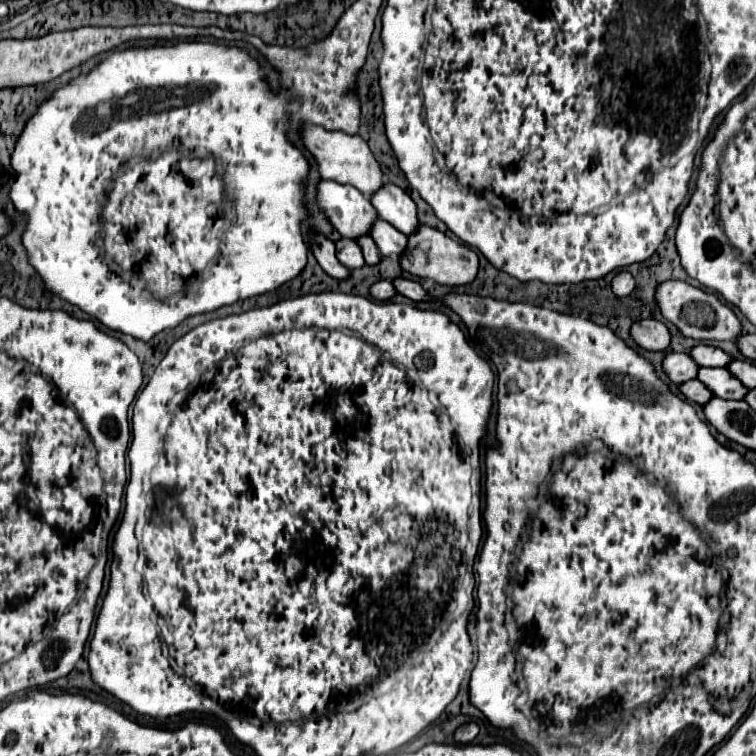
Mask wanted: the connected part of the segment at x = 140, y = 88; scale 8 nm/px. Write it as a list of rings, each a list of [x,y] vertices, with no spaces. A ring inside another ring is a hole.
[[[181,41],[177,45],[165,45],[165,47],[113,51],[107,59],[99,63],[99,67],[95,67],[87,75],[73,79],[69,85],[59,89],[49,101],[41,105],[37,117],[33,117],[29,125],[25,125],[25,133],[21,133],[15,145],[15,151],[11,155],[11,163],[13,163],[13,169],[17,171],[17,179],[11,187],[9,197],[13,199],[15,209],[23,213],[27,219],[23,245],[29,251],[31,265],[43,277],[47,289],[57,293],[65,301],[77,305],[87,315],[93,315],[105,327],[127,333],[141,341],[149,341],[155,333],[163,329],[177,327],[183,319],[191,315],[213,311],[223,305],[231,305],[235,301],[273,291],[281,283],[297,277],[307,263],[307,245],[305,245],[305,237],[301,235],[301,221],[307,217],[303,209],[301,179],[307,175],[309,163],[303,157],[303,153],[285,139],[287,113],[289,113],[287,105],[277,103],[269,95],[263,75],[259,71],[259,63],[251,59],[249,53],[243,49],[225,47],[217,41]],[[137,157],[149,159],[143,163],[141,179],[135,185],[125,183],[123,177],[117,179],[123,165]],[[219,163],[224,169],[225,191],[223,191],[223,179],[217,169]],[[225,192],[228,202],[223,207]],[[101,217],[103,217],[105,233],[101,233],[101,223],[99,223]],[[201,269],[205,269],[205,275],[209,271],[209,277],[195,279],[201,275]]]

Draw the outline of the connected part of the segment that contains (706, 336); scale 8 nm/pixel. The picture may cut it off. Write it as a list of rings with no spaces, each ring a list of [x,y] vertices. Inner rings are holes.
[[[683,281],[659,283],[655,289],[655,301],[661,315],[667,321],[671,321],[685,337],[691,337],[697,341],[709,341],[709,339],[733,341],[741,333],[739,319],[727,305],[723,305],[713,293],[707,293],[689,283],[683,283]]]

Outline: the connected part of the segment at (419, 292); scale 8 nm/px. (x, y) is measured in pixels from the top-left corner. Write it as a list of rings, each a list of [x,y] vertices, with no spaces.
[[[397,277],[397,279],[393,279],[393,287],[395,287],[397,293],[401,293],[401,295],[413,299],[413,301],[423,301],[423,299],[427,299],[427,293],[423,291],[423,287],[421,287],[417,281],[413,281],[413,279]]]

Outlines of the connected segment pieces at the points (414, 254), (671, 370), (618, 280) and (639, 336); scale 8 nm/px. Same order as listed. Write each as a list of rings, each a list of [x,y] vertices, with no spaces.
[[[419,225],[417,231],[413,235],[409,235],[407,249],[405,249],[405,253],[399,255],[399,265],[403,271],[407,271],[419,279],[433,279],[435,283],[457,287],[457,285],[471,283],[475,279],[477,269],[479,269],[479,259],[477,259],[475,251],[471,251],[467,245],[453,241],[451,237],[447,237],[445,233],[441,233],[433,227]]]
[[[667,353],[663,357],[663,371],[665,375],[675,383],[683,383],[683,381],[689,381],[689,379],[695,379],[697,377],[697,369],[699,365],[687,355],[687,353]]]
[[[619,271],[613,281],[611,281],[611,291],[617,295],[617,297],[625,297],[629,295],[631,291],[635,289],[635,279],[631,277],[629,271]]]
[[[641,319],[631,325],[631,337],[633,341],[647,349],[647,351],[663,351],[669,345],[669,331],[661,321],[655,319]]]

